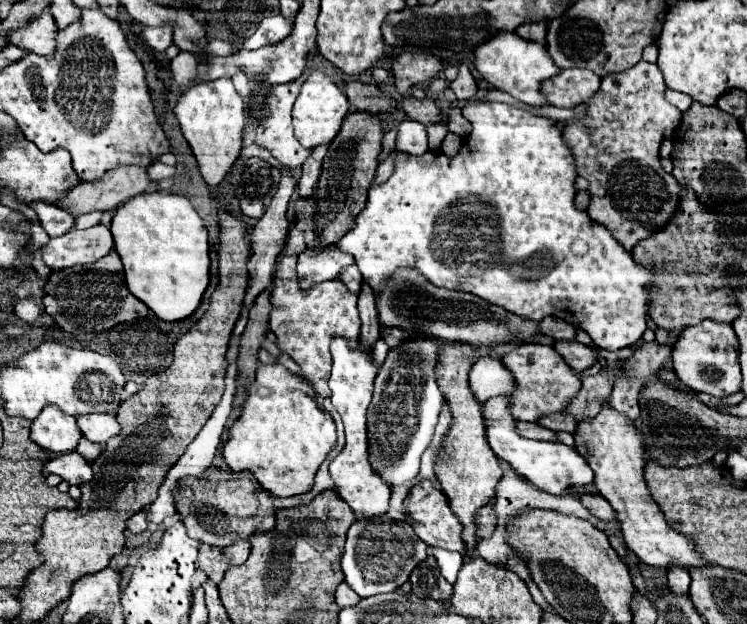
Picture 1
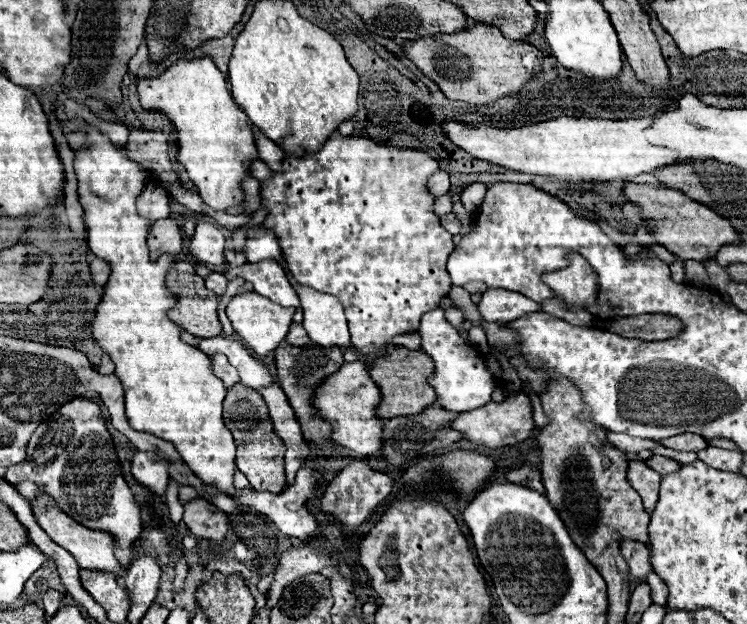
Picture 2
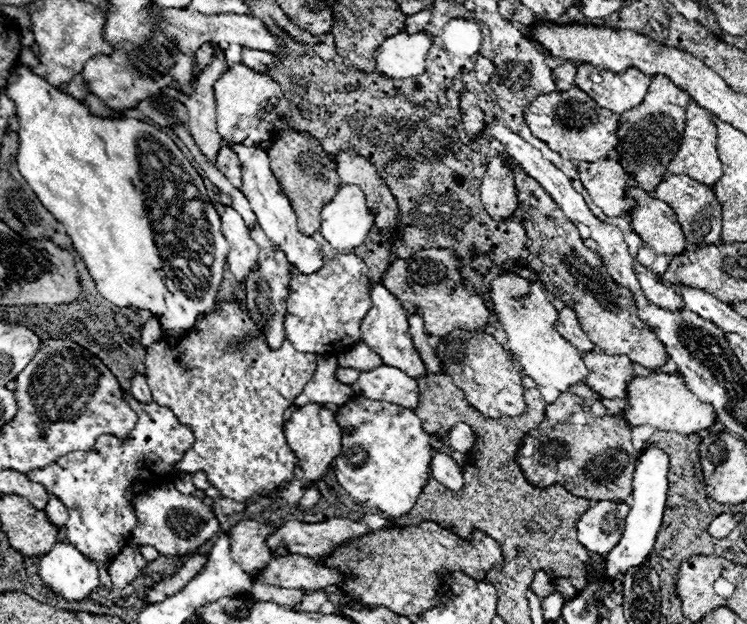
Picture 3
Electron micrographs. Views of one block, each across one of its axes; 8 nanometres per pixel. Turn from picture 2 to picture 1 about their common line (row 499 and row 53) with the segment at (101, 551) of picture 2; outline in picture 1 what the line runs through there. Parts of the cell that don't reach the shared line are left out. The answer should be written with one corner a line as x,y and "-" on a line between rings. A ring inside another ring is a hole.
44,10
44,14
32,18
22,28
12,30
8,34
8,42
22,48
22,50
46,56
56,50
56,42
54,42
56,32
58,32
58,28
56,28
52,14
48,14

